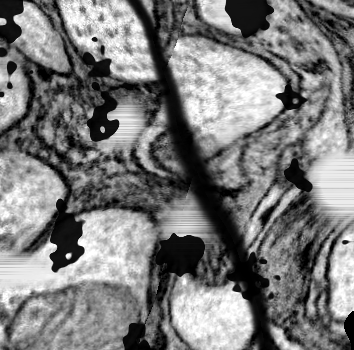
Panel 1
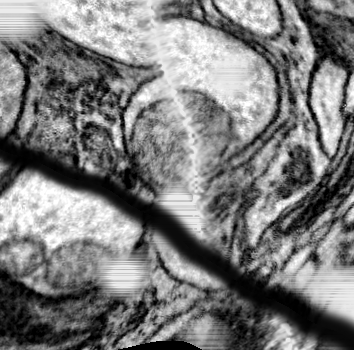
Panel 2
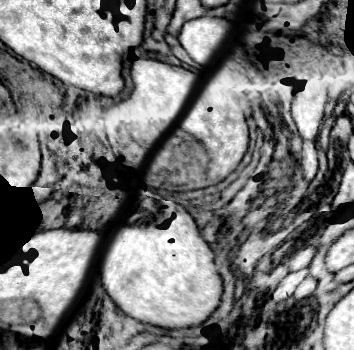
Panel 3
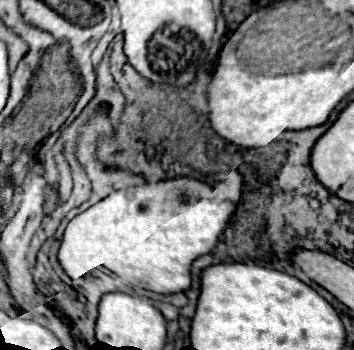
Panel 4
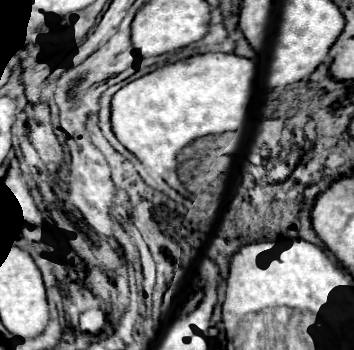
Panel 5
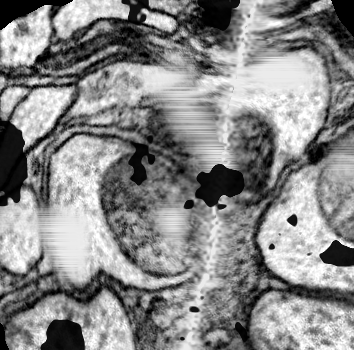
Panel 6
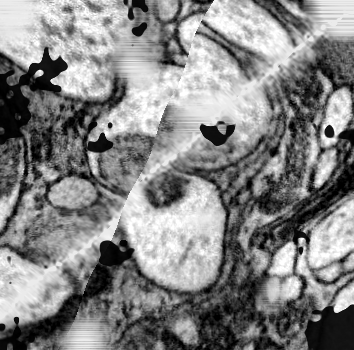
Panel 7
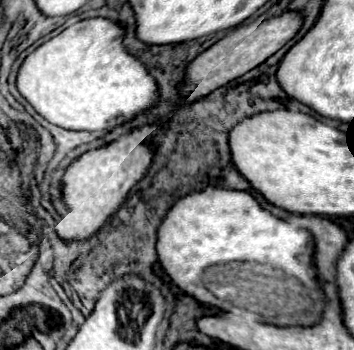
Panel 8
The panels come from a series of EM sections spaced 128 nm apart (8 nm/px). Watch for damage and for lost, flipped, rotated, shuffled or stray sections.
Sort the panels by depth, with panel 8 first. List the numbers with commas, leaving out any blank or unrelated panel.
8, 4, 1, 5, 6, 2, 3, 7

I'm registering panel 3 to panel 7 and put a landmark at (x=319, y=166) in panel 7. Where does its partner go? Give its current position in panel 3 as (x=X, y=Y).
(x=293, y=180)

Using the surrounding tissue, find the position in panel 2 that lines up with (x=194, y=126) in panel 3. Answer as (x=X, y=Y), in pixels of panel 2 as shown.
(x=216, y=100)

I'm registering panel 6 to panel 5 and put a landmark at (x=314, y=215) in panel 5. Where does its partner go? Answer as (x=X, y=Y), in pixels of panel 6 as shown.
(x=251, y=291)

